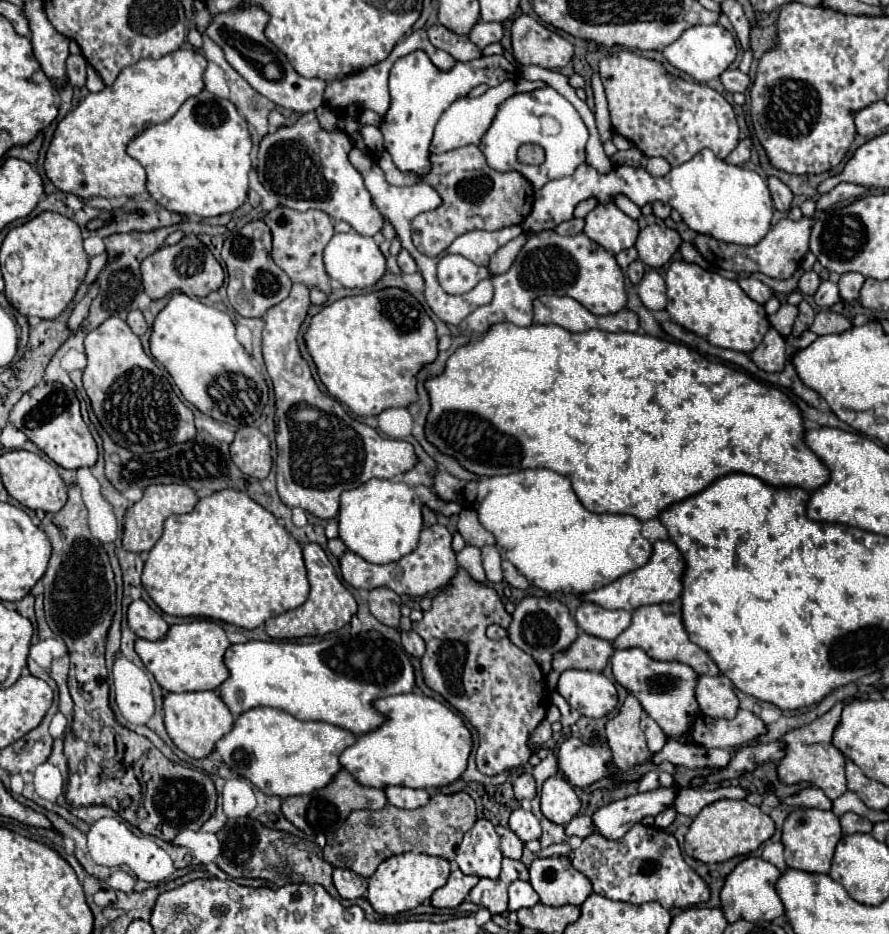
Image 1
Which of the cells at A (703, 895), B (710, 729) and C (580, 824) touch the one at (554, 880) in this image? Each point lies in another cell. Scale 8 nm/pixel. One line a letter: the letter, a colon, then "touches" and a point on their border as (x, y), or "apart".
A: touches (583, 874)
B: apart
C: apart

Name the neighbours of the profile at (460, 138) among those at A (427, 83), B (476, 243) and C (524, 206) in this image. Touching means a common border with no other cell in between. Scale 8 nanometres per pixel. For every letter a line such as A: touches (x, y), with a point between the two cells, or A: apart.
A: touches (440, 117)
B: apart
C: touches (455, 149)

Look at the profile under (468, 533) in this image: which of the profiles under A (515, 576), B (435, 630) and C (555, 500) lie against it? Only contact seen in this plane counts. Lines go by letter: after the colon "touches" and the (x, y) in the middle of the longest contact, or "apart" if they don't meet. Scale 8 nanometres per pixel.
A: apart
B: apart
C: touches (481, 523)

